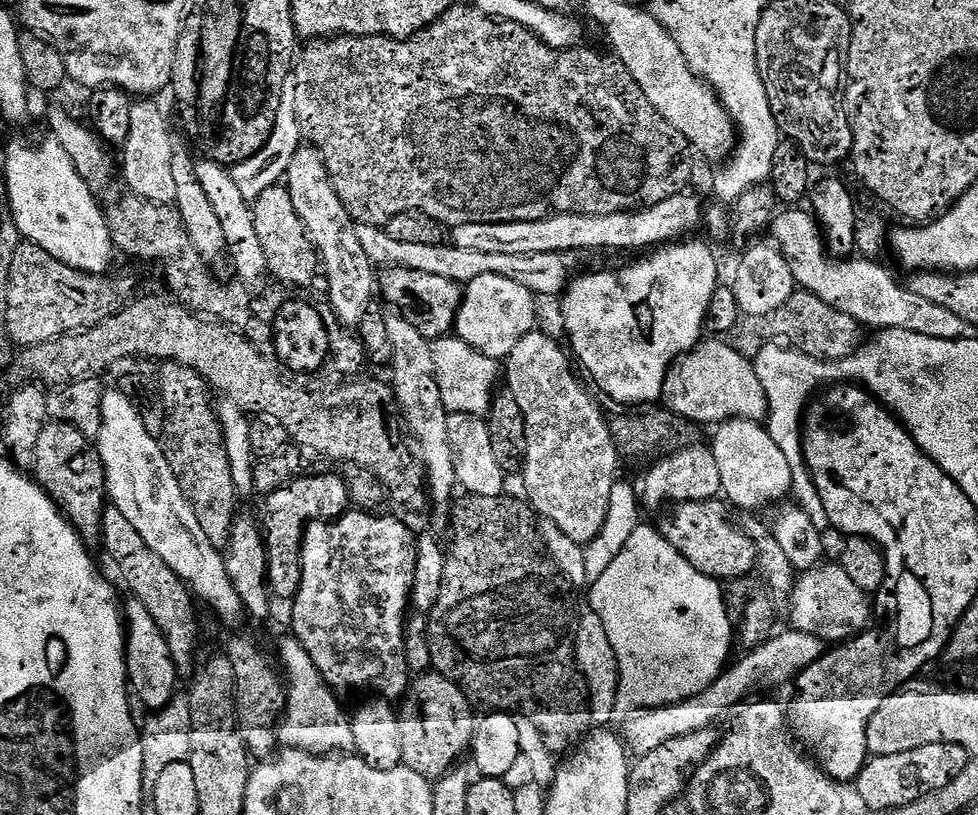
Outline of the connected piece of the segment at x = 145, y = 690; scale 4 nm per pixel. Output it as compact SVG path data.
M135 598L129 599L124 606L125 664L131 691L140 698L149 711L163 710L175 697L176 684L180 675L170 654L168 637L158 629L146 606Z

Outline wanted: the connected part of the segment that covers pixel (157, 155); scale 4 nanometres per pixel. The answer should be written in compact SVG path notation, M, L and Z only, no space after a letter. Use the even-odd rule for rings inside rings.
M144 98L133 103L130 110L130 130L128 140L122 145L124 151L124 180L128 183L127 191L134 196L140 196L149 200L151 204L171 205L175 201L174 174L170 170L170 158L172 157L172 144L168 140L168 120L158 105L152 104L151 99Z

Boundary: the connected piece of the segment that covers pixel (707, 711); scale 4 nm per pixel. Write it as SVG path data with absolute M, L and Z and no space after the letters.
M787 631L781 636L773 635L764 643L755 645L749 651L752 652L749 656L742 657L736 665L733 663L731 667L721 672L719 678L714 680L705 692L691 696L688 700L680 700L676 704L668 704L664 708L637 708L631 714L625 715L628 717L624 720L622 739L629 753L639 758L650 754L650 750L658 750L658 746L662 746L662 742L670 738L682 738L694 730L713 727L717 723L715 720L723 712L731 713L737 705L753 695L751 692L755 688L760 688L763 684L780 684L783 680L795 681L799 673L824 655L826 644L814 634Z

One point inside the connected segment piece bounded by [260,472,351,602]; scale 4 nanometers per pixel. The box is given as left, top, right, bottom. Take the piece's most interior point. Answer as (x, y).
(287, 511)

